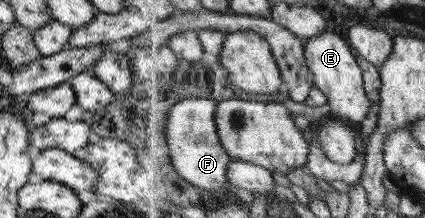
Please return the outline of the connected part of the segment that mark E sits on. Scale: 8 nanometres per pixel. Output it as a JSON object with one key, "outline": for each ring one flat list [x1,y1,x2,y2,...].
{"outline":[[324,32,321,36,307,39,305,58,314,86,327,95,327,105,331,112,342,121,361,123,363,120,367,120,367,116,373,108,373,101,366,93,364,70,360,67,357,55,347,40,333,32]]}

